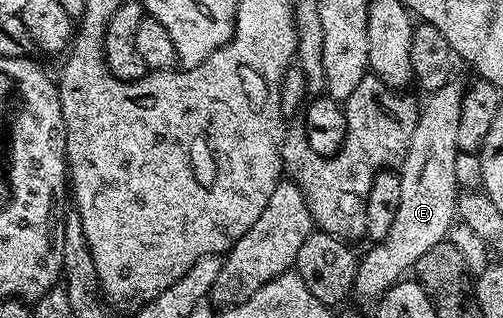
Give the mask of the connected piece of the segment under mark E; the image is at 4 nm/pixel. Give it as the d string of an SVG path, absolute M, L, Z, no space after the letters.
M453 81L442 85L442 89L431 92L428 99L419 108L420 116L414 125L414 137L410 137L408 152L405 153L402 166L398 174L402 185L402 197L398 197L398 213L394 213L394 225L386 233L386 237L371 244L365 255L359 256L356 265L355 294L364 299L379 300L384 292L388 291L395 283L401 282L416 266L416 262L434 245L445 242L449 238L449 231L454 226L456 214L456 200L458 198L458 184L454 177L454 161L458 154L458 117L462 111L462 97L466 90L465 84Z

